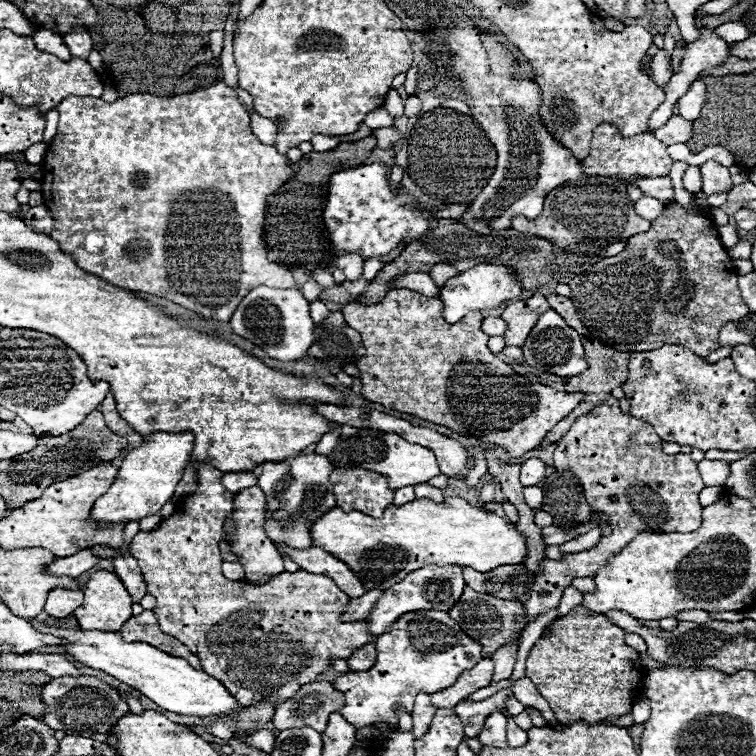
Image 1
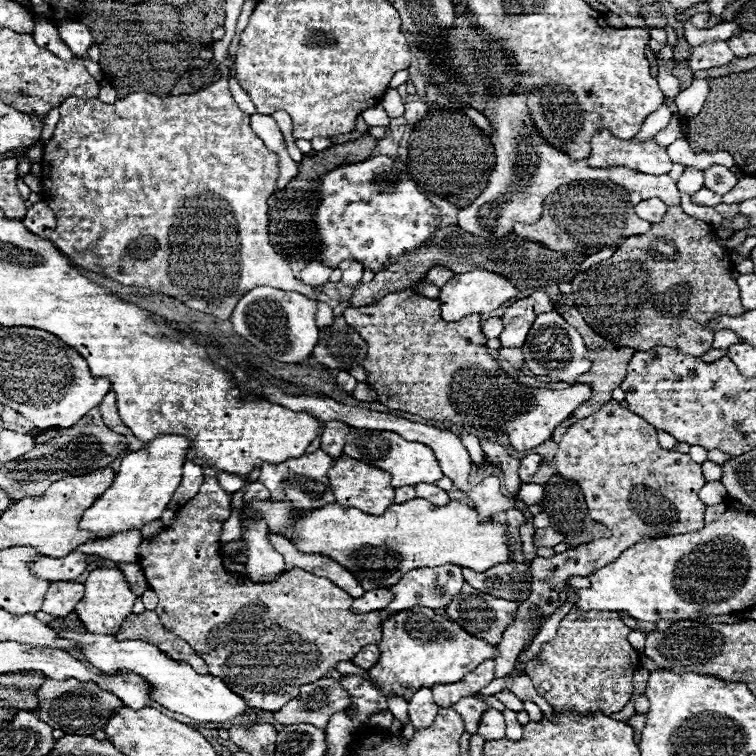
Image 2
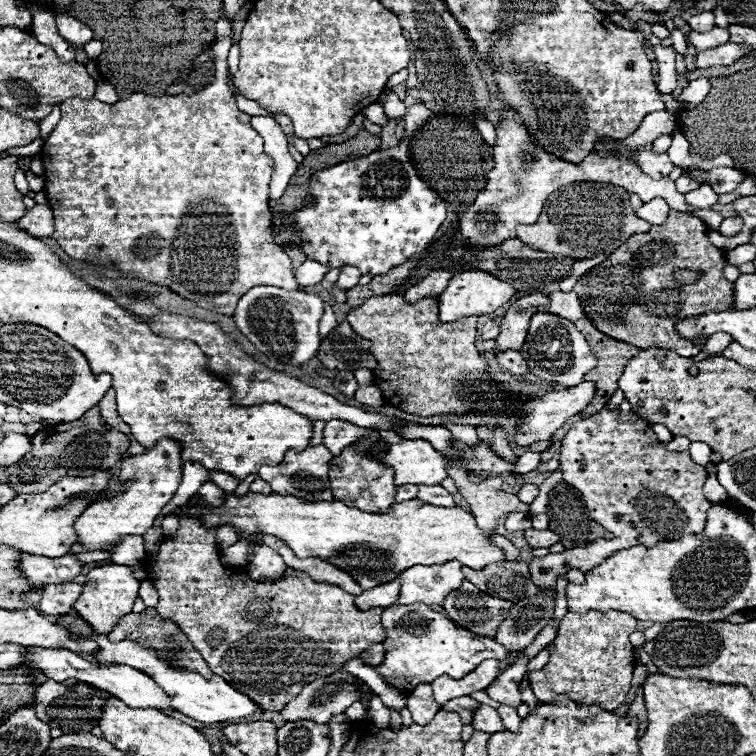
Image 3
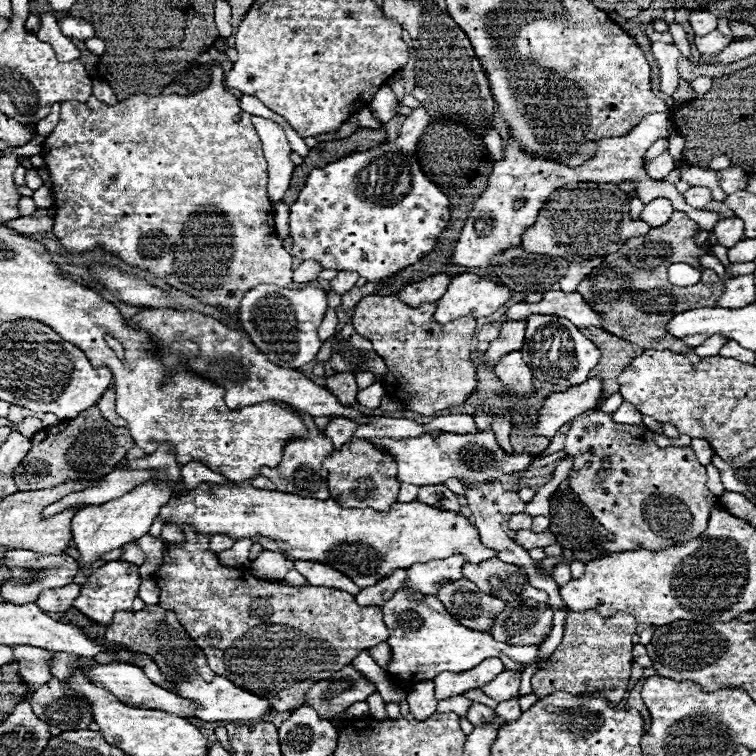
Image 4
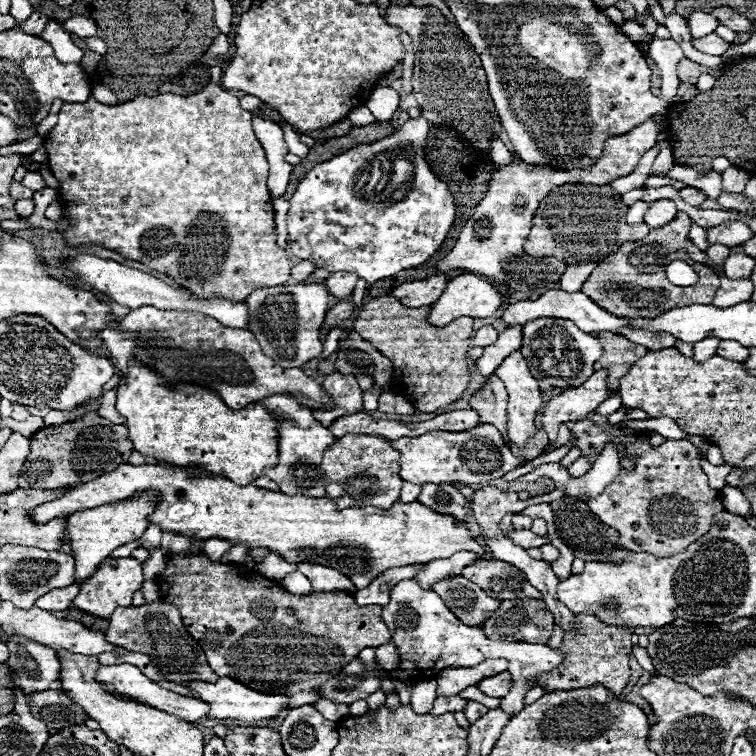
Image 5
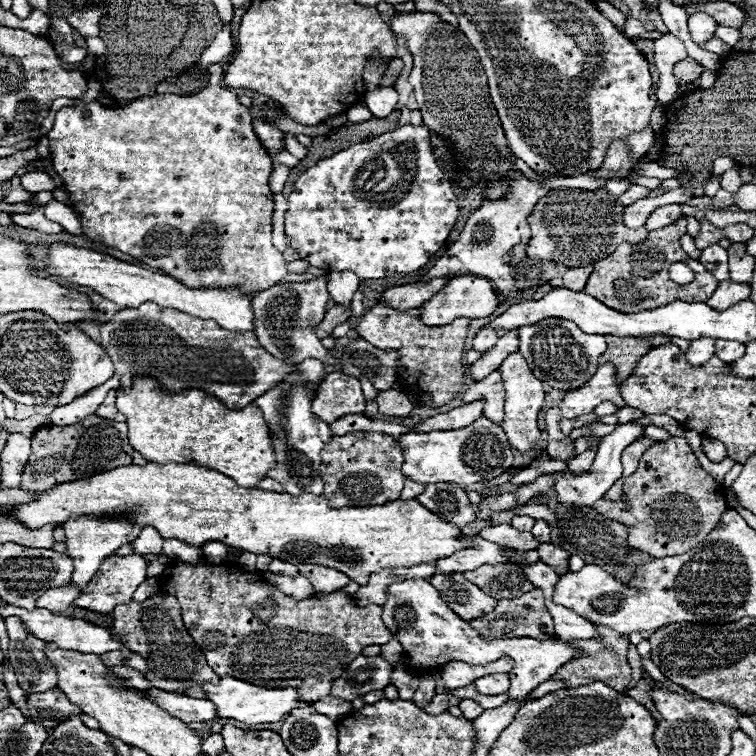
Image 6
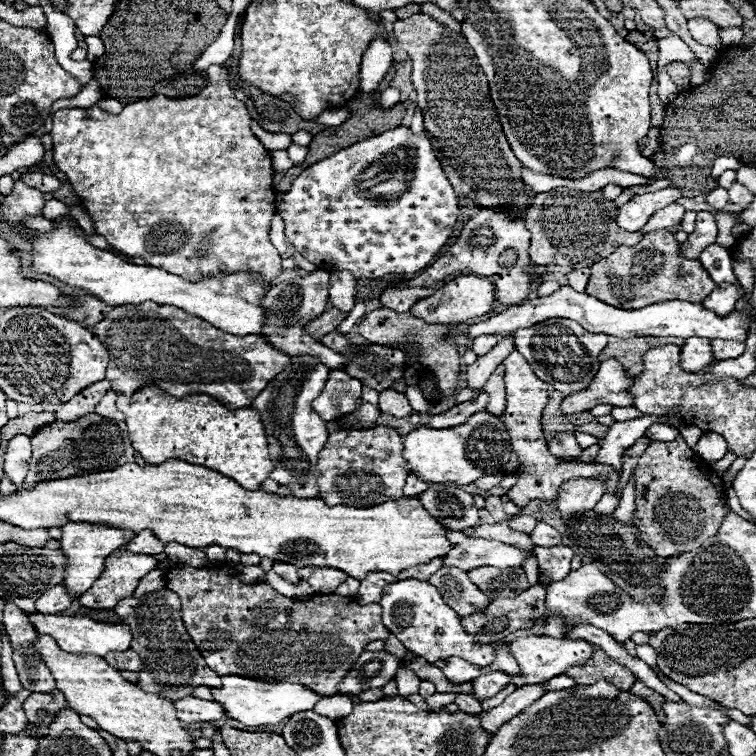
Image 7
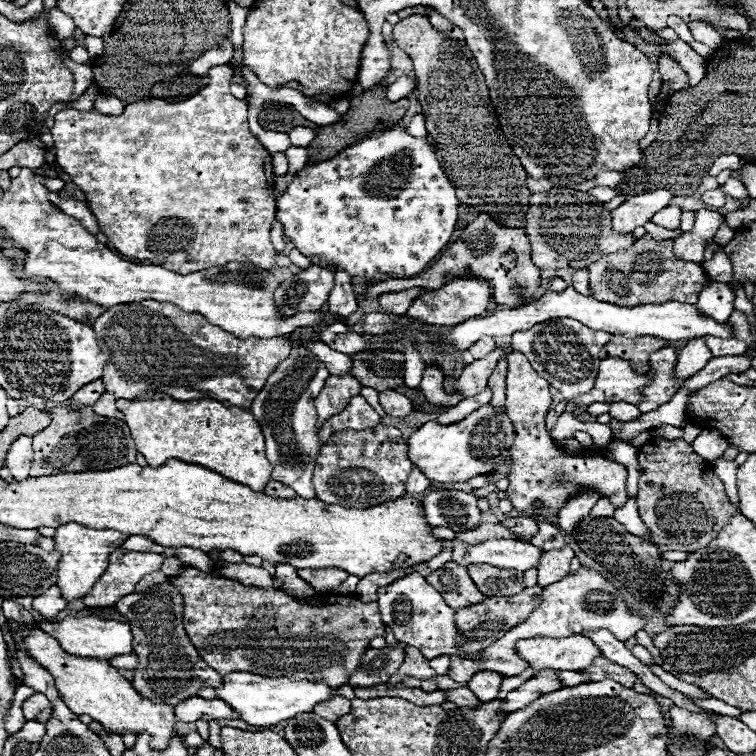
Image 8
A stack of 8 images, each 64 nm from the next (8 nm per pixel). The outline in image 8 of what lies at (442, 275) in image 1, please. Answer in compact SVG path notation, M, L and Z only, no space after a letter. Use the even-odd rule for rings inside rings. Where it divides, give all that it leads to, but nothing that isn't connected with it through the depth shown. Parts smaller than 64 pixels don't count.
M408 288L408 290L402 290L402 292L382 294L378 300L380 300L380 306L384 306L386 312L392 312L396 316L402 316L410 308L412 300L416 296L422 296L422 292L426 292L426 290L424 288Z

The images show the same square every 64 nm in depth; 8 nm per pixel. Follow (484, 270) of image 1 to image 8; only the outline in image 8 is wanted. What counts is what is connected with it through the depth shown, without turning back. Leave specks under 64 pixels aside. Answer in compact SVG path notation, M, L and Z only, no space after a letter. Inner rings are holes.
M456 278L448 284L444 284L442 288L438 290L430 290L426 292L424 296L416 298L412 302L412 306L408 308L406 316L410 318L418 318L426 324L434 324L434 326L454 326L454 324L460 324L468 318L474 318L474 316L482 316L490 304L490 298L492 298L492 288L486 280L480 280L480 278Z

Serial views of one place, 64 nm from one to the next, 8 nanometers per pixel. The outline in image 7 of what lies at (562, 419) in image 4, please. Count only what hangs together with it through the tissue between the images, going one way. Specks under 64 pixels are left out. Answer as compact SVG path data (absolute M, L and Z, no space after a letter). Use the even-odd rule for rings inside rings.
M606 360L600 364L598 374L584 392L576 392L564 398L564 402L560 404L560 412L568 416L568 414L588 412L598 404L628 406L632 404L632 396L628 396L630 384L632 378L624 374L622 364L616 360ZM556 432L550 442L550 452L562 460L574 460L582 454L582 448L570 432Z

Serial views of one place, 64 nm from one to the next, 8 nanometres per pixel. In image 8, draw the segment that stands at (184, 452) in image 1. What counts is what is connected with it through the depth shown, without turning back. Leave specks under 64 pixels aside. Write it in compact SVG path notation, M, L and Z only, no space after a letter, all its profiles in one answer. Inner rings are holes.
M68 522L56 528L56 550L62 554L58 564L58 586L62 590L62 596L70 602L76 598L82 598L90 592L90 588L96 584L96 580L104 574L108 566L108 556L126 542L128 536L116 530L92 530L76 522Z

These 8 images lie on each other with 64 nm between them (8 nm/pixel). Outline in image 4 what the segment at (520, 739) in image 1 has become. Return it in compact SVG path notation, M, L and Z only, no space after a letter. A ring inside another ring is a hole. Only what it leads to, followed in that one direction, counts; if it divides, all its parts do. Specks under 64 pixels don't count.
M508 700L508 702L500 702L496 706L496 714L504 718L504 722L512 722L520 718L520 706L518 700Z

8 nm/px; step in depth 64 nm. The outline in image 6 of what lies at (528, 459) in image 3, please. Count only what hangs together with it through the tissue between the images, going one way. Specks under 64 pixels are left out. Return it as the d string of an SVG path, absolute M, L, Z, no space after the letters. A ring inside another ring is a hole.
M478 418L472 426L460 430L432 430L432 432L410 432L402 434L400 446L404 452L402 472L408 480L422 484L454 482L468 486L482 480L492 480L512 468L514 456L504 430L488 418Z

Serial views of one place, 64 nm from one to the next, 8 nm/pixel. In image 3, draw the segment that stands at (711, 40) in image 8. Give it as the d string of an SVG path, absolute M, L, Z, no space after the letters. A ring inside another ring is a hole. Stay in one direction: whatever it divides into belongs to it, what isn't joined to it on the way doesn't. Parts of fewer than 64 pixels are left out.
M700 12L700 14L692 16L692 18L688 20L688 24L690 24L690 28L694 28L694 30L698 30L698 32L710 30L710 28L714 28L714 14L712 14L712 12Z

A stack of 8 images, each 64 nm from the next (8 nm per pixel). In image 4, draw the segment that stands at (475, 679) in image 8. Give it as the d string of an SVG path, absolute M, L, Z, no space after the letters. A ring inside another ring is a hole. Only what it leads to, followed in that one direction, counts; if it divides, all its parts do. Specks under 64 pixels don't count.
M504 670L500 672L492 682L484 684L482 692L498 702L510 700L510 698L518 698L520 696L520 672L512 672L512 670Z

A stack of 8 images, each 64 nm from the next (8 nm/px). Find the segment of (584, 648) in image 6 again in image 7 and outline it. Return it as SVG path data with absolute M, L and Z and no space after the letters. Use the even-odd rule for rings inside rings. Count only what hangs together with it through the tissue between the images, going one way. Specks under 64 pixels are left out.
M592 644L592 648L594 648L594 654L586 664L566 668L564 674L574 678L576 684L592 684L596 680L608 680L608 682L616 684L618 688L630 690L632 684L636 682L634 674L626 666L622 666L616 660L608 658L606 652L600 650L600 646Z

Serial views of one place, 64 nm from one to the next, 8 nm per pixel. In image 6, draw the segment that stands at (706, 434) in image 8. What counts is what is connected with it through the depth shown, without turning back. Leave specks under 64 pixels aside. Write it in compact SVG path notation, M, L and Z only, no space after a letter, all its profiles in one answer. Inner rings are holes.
M704 438L702 440L702 450L704 450L704 454L708 456L708 460L710 462L722 462L724 460L724 444L720 444L720 442L716 442L714 438Z

